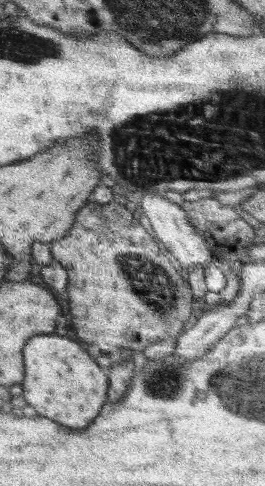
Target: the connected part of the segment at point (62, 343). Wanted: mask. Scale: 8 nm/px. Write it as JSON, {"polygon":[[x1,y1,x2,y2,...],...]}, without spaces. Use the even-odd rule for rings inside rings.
{"polygon":[[42,334,26,346,26,360,24,360,25,378,22,384,24,400,40,414,46,418,54,418,54,422,61,423,62,426,82,430,86,428,100,412,100,408,106,404,106,390,108,388,108,378,100,370,100,366,80,348,80,344,68,340,66,336,58,334]]}

